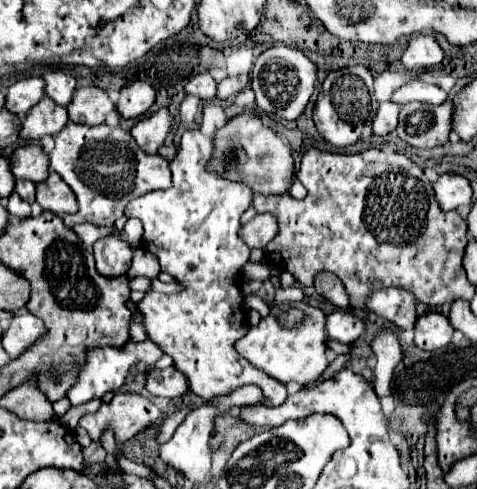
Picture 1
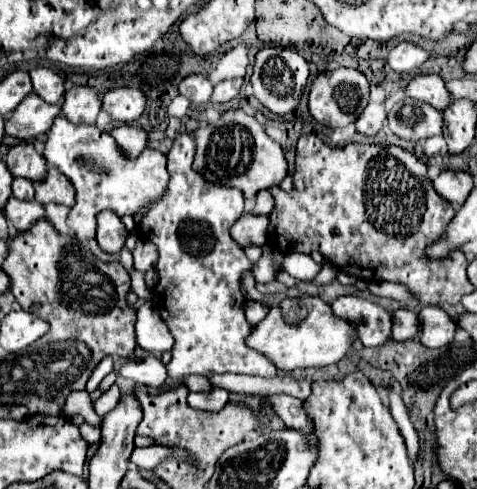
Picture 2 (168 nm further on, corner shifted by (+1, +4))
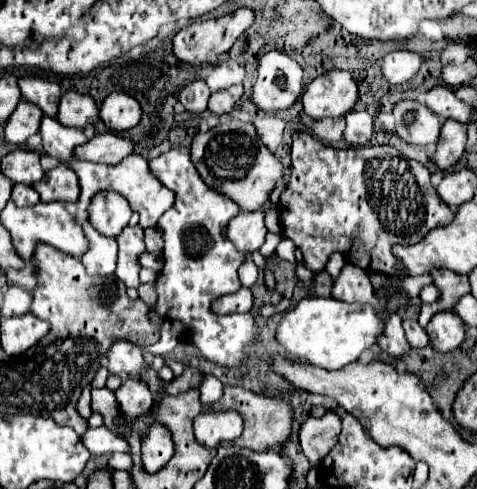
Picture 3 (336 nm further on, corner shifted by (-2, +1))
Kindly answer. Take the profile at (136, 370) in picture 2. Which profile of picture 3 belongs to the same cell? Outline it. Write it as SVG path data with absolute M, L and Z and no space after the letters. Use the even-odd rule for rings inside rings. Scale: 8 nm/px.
M121 339L113 341L105 357L107 357L109 373L115 373L115 375L139 375L147 367L141 355L141 347Z

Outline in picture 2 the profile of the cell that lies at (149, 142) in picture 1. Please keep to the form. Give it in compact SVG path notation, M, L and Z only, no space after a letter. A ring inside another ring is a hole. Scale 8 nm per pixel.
M122 124L110 134L116 138L118 146L130 160L138 158L138 154L148 146L148 132L138 124Z

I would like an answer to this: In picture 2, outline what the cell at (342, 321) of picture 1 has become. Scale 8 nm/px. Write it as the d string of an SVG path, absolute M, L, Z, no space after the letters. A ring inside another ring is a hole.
M342 296L332 302L332 312L338 318L358 322L358 338L364 346L380 346L392 336L390 314L380 304L356 296Z

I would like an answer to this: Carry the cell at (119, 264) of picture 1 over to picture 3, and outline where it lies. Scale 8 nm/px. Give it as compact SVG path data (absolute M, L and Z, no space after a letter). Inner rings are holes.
M97 193L89 203L89 223L105 237L117 237L131 215L129 203L119 193Z

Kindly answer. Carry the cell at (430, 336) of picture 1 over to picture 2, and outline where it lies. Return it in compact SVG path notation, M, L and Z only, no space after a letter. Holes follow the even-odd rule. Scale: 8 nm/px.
M424 306L420 310L418 338L426 348L442 348L452 342L456 322L440 306Z

